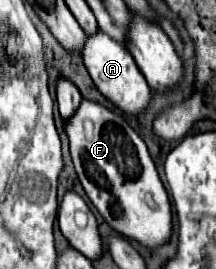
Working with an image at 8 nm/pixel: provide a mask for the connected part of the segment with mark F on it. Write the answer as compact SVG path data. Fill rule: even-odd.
M82 99L74 119L64 123L70 155L76 175L100 215L108 225L124 237L132 237L146 247L156 247L168 241L172 231L172 209L168 193L158 177L156 165L146 143L130 127L122 113L116 113L102 103Z

